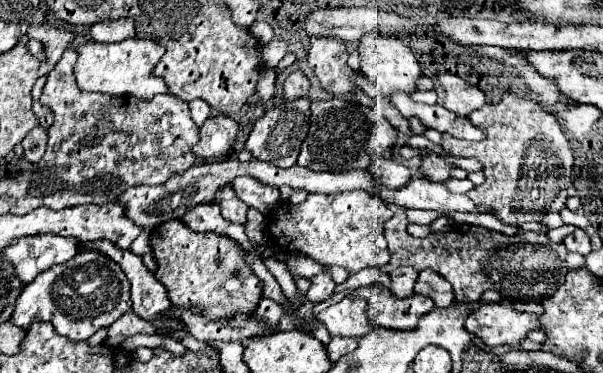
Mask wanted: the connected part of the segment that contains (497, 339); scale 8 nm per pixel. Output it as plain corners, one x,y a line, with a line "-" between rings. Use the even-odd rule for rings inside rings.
478,304
478,310
466,318
470,334
488,346
520,344
530,330
540,330
540,326
536,314
516,312
500,304

